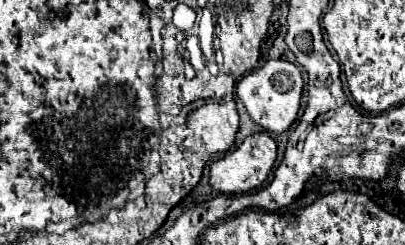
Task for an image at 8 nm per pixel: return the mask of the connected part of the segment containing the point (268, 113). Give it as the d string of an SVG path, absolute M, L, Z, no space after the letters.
M269 59L257 71L245 75L237 85L237 97L245 103L251 119L269 133L287 131L299 113L299 103L303 95L303 73L297 65L285 59Z

